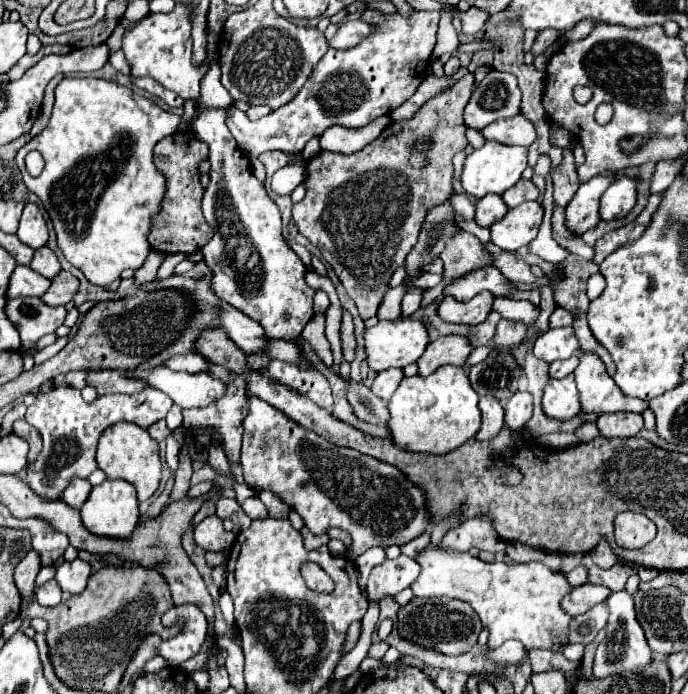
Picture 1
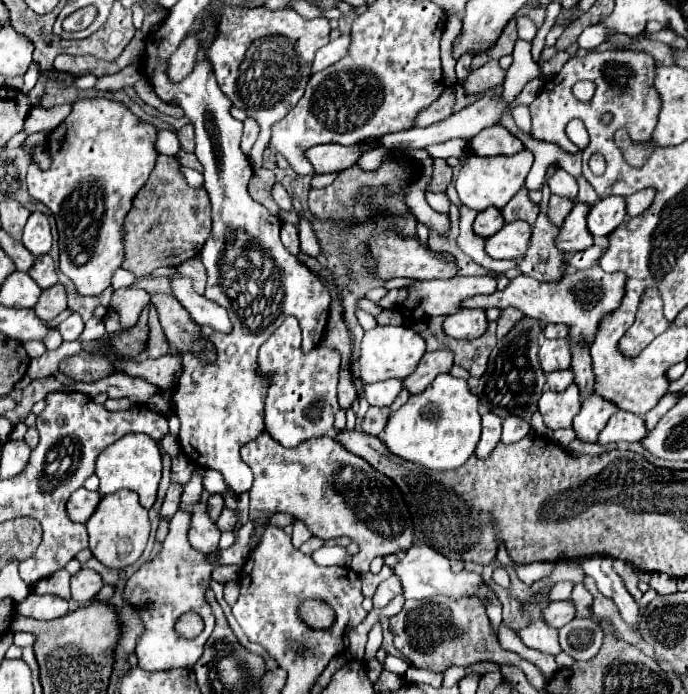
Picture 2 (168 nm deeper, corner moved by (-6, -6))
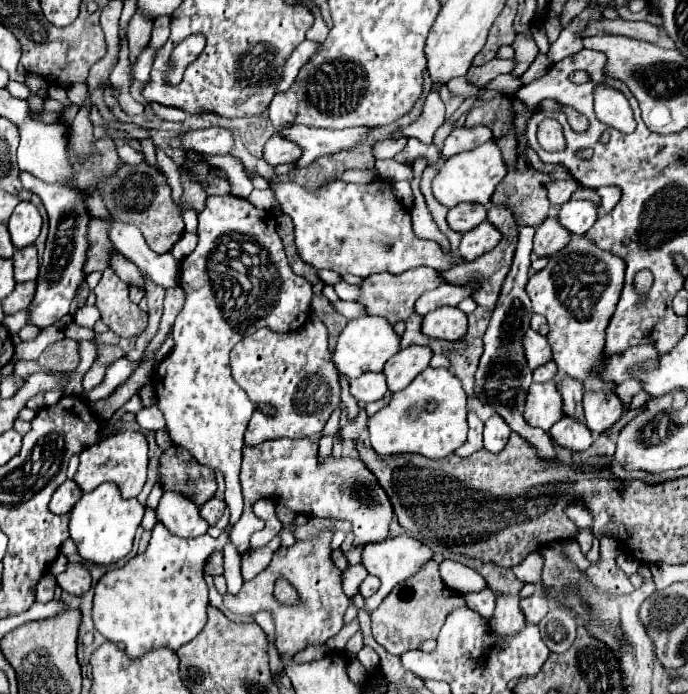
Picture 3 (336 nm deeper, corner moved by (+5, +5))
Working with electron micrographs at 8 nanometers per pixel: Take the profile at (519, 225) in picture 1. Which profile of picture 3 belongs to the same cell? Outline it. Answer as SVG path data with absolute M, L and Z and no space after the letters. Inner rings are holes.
M484 222L480 226L476 226L472 232L466 232L462 236L462 242L460 242L460 256L462 260L466 262L472 262L476 258L480 258L484 252L492 250L500 240L500 232L490 224L490 222Z

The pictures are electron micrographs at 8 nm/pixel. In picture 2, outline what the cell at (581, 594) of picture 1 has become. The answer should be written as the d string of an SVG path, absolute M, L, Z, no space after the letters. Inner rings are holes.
M555 601L545 609L545 621L551 627L561 629L575 617L575 603L573 601Z

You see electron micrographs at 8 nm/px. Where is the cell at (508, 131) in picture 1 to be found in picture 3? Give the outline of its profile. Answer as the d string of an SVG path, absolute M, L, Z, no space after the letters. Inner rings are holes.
M458 126L450 132L450 136L444 140L444 146L442 146L442 158L450 158L454 154L460 154L460 152L468 152L468 150L474 150L478 148L480 144L492 140L492 132L490 128L484 128L484 126L478 126L478 128L464 128L464 126Z

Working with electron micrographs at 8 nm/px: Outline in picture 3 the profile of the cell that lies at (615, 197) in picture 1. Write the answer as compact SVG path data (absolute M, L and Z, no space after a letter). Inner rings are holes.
M568 200L560 206L556 218L570 234L582 236L596 222L598 210L590 200Z

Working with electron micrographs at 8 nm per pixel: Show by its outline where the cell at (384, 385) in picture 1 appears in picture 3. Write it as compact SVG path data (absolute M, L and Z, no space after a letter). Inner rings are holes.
M364 374L356 380L350 380L350 394L358 400L358 402L376 402L376 400L382 400L386 394L388 394L388 388L386 388L386 378L384 374Z

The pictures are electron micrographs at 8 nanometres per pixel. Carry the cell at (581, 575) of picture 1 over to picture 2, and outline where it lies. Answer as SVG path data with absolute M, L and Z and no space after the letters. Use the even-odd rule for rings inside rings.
M563 581L563 583L557 583L555 587L553 587L553 591L551 591L551 599L553 601L563 601L563 599L569 599L571 597L571 593L573 593L573 587L575 587L575 583L567 583L567 581Z

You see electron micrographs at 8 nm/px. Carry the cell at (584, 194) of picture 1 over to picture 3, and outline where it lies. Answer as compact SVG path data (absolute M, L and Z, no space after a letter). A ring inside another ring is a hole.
M546 218L534 236L534 254L536 256L552 256L554 252L562 250L570 242L568 230L560 226L556 218Z

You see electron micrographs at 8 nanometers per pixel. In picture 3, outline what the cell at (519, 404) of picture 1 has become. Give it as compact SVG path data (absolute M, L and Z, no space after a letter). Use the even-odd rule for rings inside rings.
M492 416L486 424L484 424L484 448L488 452L500 452L510 436L510 428L508 424L504 424L504 420L500 416Z

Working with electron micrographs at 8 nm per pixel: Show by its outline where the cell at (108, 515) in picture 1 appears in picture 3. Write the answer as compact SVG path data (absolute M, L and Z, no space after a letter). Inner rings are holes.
M112 482L100 484L96 490L84 494L70 510L68 528L70 528L70 538L76 544L78 556L88 564L98 564L98 566L116 564L132 550L134 534L142 522L142 516L144 516L144 506L136 498L124 500L116 484Z

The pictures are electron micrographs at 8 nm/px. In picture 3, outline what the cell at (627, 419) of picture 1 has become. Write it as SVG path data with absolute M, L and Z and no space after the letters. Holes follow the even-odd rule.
M584 392L582 406L586 426L592 430L592 434L602 434L624 414L620 398L608 396L608 392Z

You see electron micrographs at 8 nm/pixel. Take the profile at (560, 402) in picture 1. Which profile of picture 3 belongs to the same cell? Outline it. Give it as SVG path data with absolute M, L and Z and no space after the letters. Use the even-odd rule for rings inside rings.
M554 382L548 384L530 384L526 406L524 406L524 420L542 430L550 430L560 418L564 416L562 412L562 398Z

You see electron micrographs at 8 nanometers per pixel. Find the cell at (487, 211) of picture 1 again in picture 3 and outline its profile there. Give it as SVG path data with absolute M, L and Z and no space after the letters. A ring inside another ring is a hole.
M458 204L448 212L446 220L454 232L464 234L486 220L486 206L482 206L482 204Z

